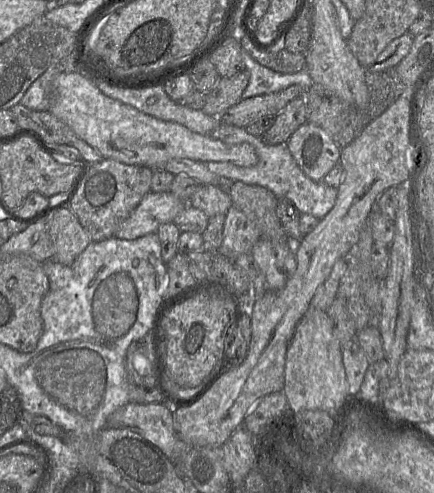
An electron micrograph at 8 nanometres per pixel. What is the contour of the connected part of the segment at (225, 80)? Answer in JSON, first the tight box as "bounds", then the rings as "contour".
{"bounds":[202,71,250,116],"contour":[[[248,71],[232,76],[221,77],[215,87],[206,93],[206,102],[202,108],[205,114],[218,116],[242,99],[242,93],[250,79]]]}

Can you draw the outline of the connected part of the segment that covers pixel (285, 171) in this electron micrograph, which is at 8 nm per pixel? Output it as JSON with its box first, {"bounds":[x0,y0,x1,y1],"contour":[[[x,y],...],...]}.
{"bounds":[207,126,338,220],"contour":[[[233,126],[233,134],[227,138],[228,144],[248,143],[256,151],[259,161],[253,167],[240,167],[230,162],[207,162],[207,168],[220,176],[232,181],[241,181],[249,185],[258,185],[271,191],[278,199],[289,200],[300,213],[313,215],[321,220],[333,208],[338,188],[331,187],[322,181],[309,178],[298,166],[288,149],[287,143],[268,145],[261,137],[246,132],[245,127]]]}

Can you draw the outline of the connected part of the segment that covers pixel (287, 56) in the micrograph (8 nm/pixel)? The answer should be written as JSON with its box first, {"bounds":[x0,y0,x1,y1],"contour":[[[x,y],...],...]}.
{"bounds":[239,35,306,74],"contour":[[[239,35],[239,41],[242,49],[255,61],[273,71],[293,74],[306,67],[305,54],[291,53],[286,49],[279,52],[262,51],[256,48],[250,39],[244,35]]]}

